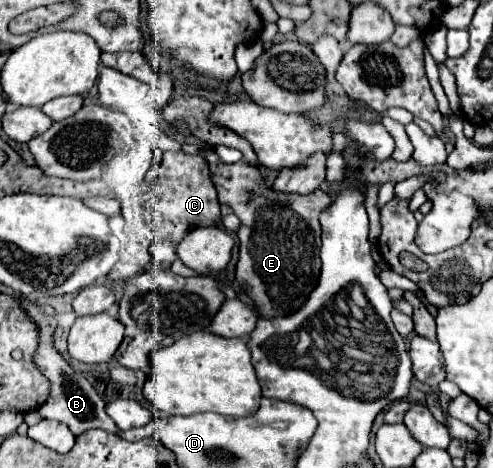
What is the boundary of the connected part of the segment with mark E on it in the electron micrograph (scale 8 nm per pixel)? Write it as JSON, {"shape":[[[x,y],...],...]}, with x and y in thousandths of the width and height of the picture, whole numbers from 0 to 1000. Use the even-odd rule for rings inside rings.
{"shape":[[[430,316],[410,321],[406,333],[426,359],[444,436],[460,436],[487,466],[487,551],[479,564],[479,598],[499,607],[499,628],[531,679],[600,667],[645,607],[653,568],[645,462],[673,436],[673,423],[649,402],[621,419],[560,410],[540,397],[527,359],[499,342],[458,350]]]}

